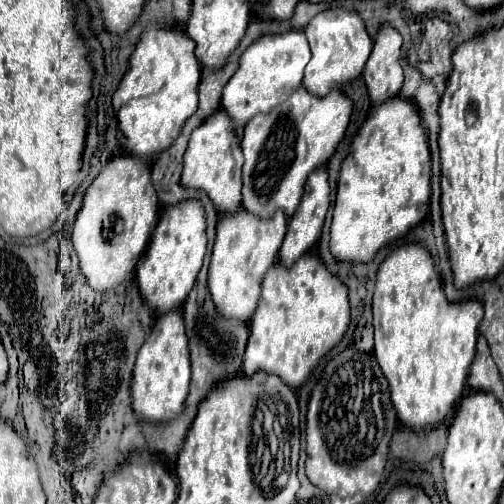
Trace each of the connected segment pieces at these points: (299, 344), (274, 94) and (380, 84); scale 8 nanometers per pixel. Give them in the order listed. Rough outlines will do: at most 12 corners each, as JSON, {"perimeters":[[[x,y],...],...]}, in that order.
{"perimeters":[[[315,254],[275,264],[243,372],[307,382],[349,326]],[[303,32],[265,34],[223,90],[233,126],[301,86]],[[393,26],[375,38],[363,74],[373,106],[403,84],[403,38]]]}

